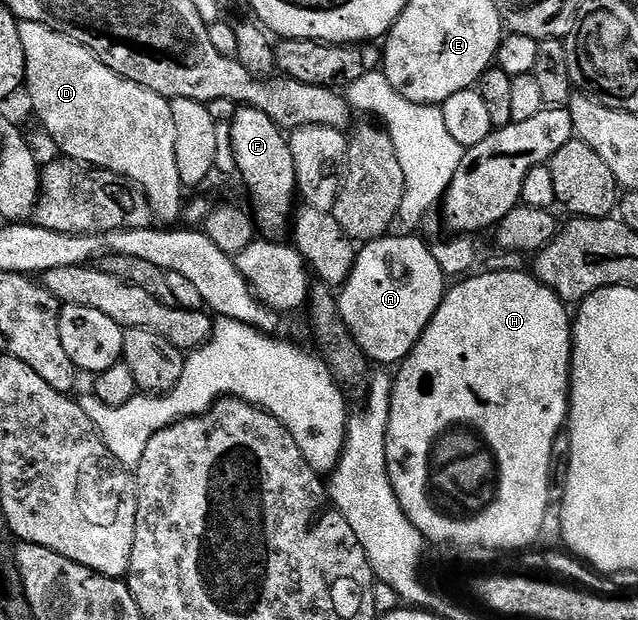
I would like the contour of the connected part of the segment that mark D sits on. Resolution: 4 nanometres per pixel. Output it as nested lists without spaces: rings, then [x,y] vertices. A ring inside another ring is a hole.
[[[19,22],[18,32],[20,33],[20,45],[22,46],[22,56],[26,59],[26,82],[24,84],[25,94],[30,94],[30,103],[34,106],[34,111],[38,114],[40,122],[46,126],[48,134],[54,138],[54,143],[59,147],[61,154],[68,159],[74,159],[78,163],[85,163],[91,169],[100,171],[111,171],[113,175],[118,175],[121,179],[129,181],[140,192],[143,199],[150,206],[151,216],[155,220],[158,219],[159,224],[170,225],[174,218],[184,209],[184,198],[182,199],[182,191],[184,184],[180,181],[180,175],[176,169],[176,151],[174,145],[174,122],[172,121],[172,111],[170,109],[170,100],[162,95],[152,93],[148,89],[144,89],[140,85],[136,85],[132,81],[128,81],[124,77],[120,77],[112,69],[108,69],[90,52],[87,47],[80,45],[76,41],[72,41],[68,37],[64,37],[59,31],[53,31],[51,27],[45,27],[39,23],[23,23]]]

